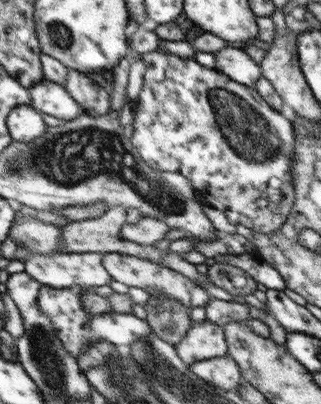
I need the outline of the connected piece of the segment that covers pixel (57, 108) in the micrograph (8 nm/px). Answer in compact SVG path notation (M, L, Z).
M42 79L41 82L32 84L28 90L32 95L31 105L33 108L46 113L46 115L53 115L69 122L76 116L84 114L84 109L81 109L82 105L74 101L65 86L58 82Z

